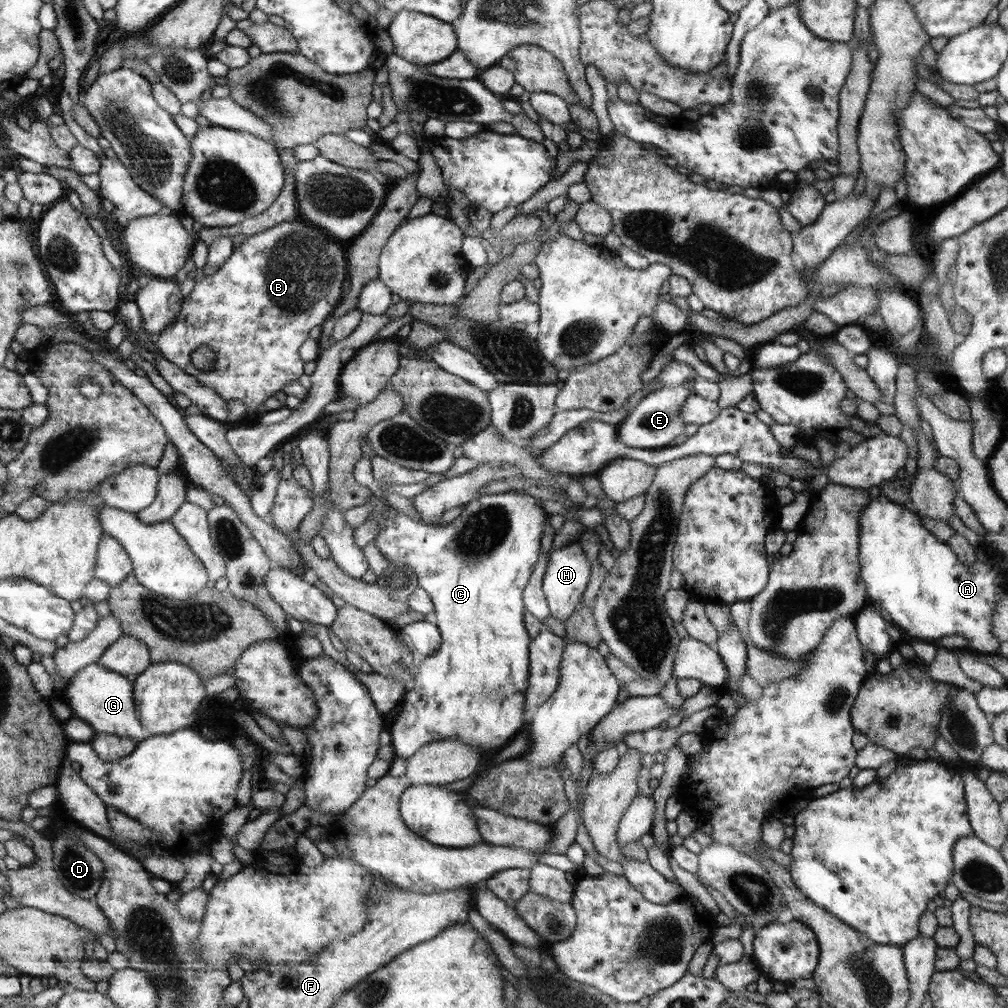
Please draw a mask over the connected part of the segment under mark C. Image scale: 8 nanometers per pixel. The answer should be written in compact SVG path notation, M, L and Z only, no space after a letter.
M514 491L503 492L502 494L483 494L476 500L471 500L464 507L464 511L459 517L446 525L429 525L422 520L414 520L402 512L398 512L396 508L390 506L388 501L377 498L372 495L367 503L371 505L369 517L367 520L375 520L377 516L383 516L382 530L378 532L378 536L374 538L374 543L378 550L384 555L388 562L403 562L412 568L417 576L420 588L428 591L431 599L435 603L435 611L432 618L435 625L441 632L441 645L433 655L425 658L420 662L418 670L412 674L412 681L405 688L405 694L400 702L398 709L389 717L391 734L391 744L394 746L394 754L397 758L410 758L420 747L426 746L428 743L439 741L442 739L458 739L464 744L476 747L482 752L498 753L502 746L506 746L510 742L510 738L514 734L518 734L518 730L524 726L523 704L524 691L528 686L528 674L530 674L528 664L528 644L530 644L530 636L524 627L523 616L526 611L526 602L523 600L523 592L526 590L527 584L534 574L536 565L539 562L540 554L540 538L544 534L544 524L546 524L546 511L542 510L542 506L538 504L538 499L529 494L515 493Z

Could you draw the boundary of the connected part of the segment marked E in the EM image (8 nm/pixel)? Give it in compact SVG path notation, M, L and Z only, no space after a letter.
M682 384L662 387L644 396L631 413L628 413L626 419L617 426L620 442L643 449L658 449L672 445L675 438L685 434L687 424L680 416L680 409L684 407L690 394L690 390Z

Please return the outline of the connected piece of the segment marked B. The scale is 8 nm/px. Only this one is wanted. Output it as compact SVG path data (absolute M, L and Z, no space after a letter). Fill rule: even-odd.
M281 222L268 230L248 236L245 241L240 244L240 247L237 247L233 251L230 258L223 264L220 270L217 270L210 276L205 276L202 281L197 282L192 293L184 300L183 308L179 312L178 318L171 326L167 327L167 330L163 331L163 334L160 334L155 339L154 343L166 360L173 362L176 366L179 366L182 370L194 376L198 382L212 388L212 390L214 390L218 396L222 396L227 403L230 400L242 402L242 406L246 406L244 410L246 410L246 418L248 419L252 415L258 415L256 408L258 408L262 402L266 402L266 398L270 398L274 392L282 391L284 386L289 382L298 381L298 378L304 374L304 362L302 362L300 356L298 356L298 348L308 340L308 334L310 334L312 328L322 325L326 318L329 318L330 314L333 314L336 304L343 298L342 282L344 282L344 278L346 278L346 256L344 256L342 246L336 242L334 237L310 223ZM200 344L206 344L206 346L212 348L214 354L216 354L216 363L214 363L214 369L212 369L212 371L196 369L192 364L190 354L196 350Z

